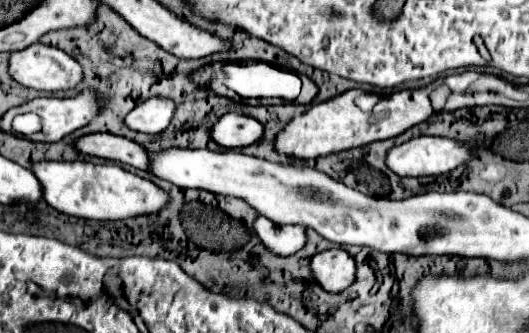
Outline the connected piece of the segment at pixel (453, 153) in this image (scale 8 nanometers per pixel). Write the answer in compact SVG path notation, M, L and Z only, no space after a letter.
M417 136L409 142L391 148L387 154L387 166L399 176L439 176L455 170L459 164L467 164L471 160L471 144L459 144L459 140L449 140L441 136Z

